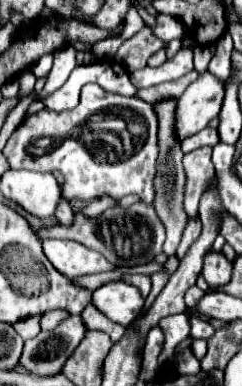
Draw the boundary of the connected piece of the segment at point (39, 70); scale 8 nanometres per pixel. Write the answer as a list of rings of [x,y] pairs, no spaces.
[[[45,53],[45,57],[41,57],[41,61],[37,61],[37,65],[33,65],[35,77],[47,77],[53,66],[53,59],[53,53]]]

